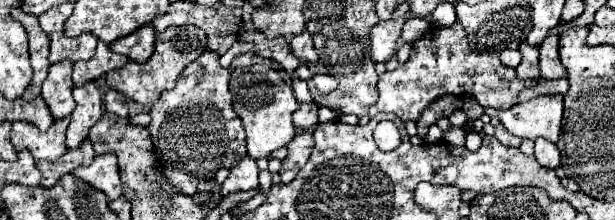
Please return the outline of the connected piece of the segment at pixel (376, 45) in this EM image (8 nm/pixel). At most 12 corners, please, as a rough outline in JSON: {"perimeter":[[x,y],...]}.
{"perimeter":[[404,17],[372,27],[370,53],[374,63],[394,57]]}

